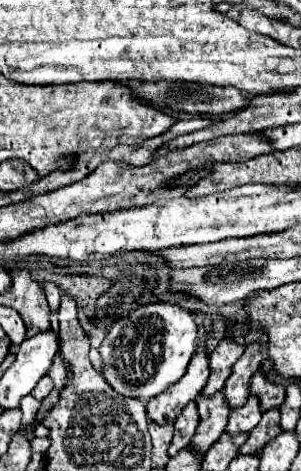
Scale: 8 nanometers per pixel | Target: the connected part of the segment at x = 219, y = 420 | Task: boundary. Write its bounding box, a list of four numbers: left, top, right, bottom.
[190,393,228,455]

